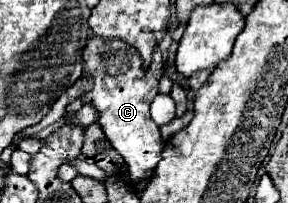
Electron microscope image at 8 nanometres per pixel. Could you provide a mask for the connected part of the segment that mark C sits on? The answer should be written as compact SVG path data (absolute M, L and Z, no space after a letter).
M90 37L84 49L84 77L94 79L92 91L84 93L84 103L100 111L100 125L112 147L122 155L128 177L134 185L152 177L154 167L160 161L164 139L158 125L150 117L150 103L158 95L158 81L164 75L164 63L160 51L154 51L154 59L148 71L142 69L140 57L134 49L126 47L126 41L104 41Z

